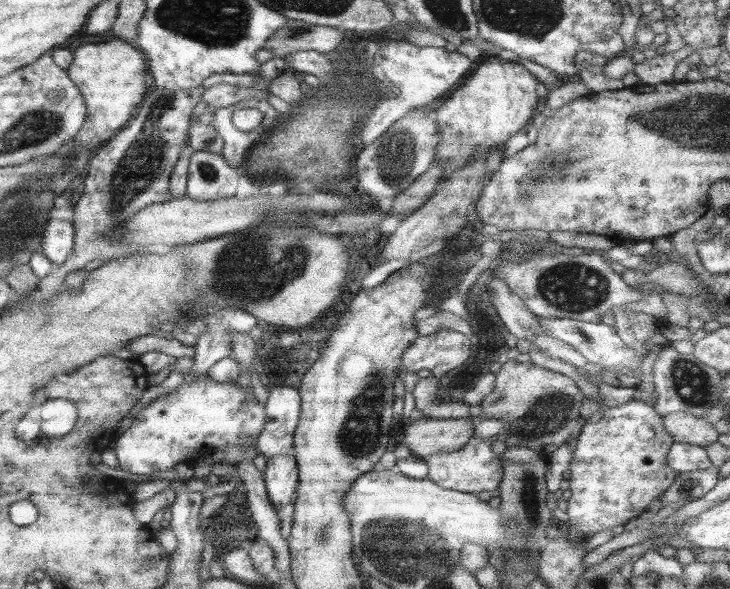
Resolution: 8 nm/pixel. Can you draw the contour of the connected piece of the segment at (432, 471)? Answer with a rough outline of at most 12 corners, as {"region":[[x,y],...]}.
{"region":[[491,440],[425,458],[426,478],[443,490],[493,491],[501,480]]}

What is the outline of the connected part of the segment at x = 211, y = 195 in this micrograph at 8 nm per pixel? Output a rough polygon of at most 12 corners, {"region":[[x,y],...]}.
{"region":[[193,151],[185,197],[230,198],[238,174],[220,155]]}

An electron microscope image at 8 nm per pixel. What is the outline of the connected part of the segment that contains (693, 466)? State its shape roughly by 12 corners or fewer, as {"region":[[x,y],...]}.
{"region":[[674,443],[665,462],[676,473],[711,465],[702,446]]}

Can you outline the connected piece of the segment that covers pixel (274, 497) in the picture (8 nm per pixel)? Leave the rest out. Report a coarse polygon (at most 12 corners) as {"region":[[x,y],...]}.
{"region":[[291,451],[266,458],[267,500],[279,512],[291,502],[297,466]]}

